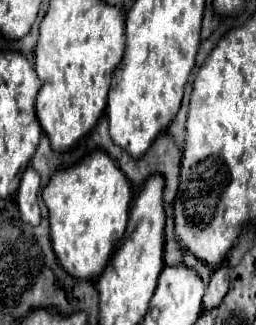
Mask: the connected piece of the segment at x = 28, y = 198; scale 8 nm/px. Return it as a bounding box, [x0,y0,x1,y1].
[17,166,41,226]

